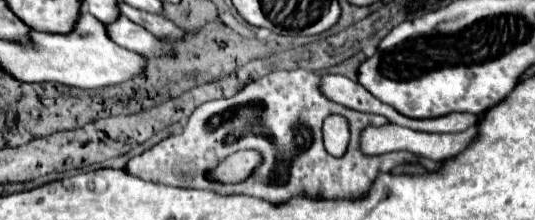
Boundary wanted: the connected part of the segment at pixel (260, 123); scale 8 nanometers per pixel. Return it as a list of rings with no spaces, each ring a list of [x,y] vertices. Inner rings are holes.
[[[295,69],[295,71],[273,71],[253,83],[249,83],[241,93],[237,93],[235,97],[229,99],[217,99],[217,101],[207,101],[205,105],[201,105],[197,111],[193,111],[193,115],[189,117],[187,127],[183,129],[183,133],[179,135],[171,135],[167,139],[163,139],[161,143],[157,143],[153,149],[133,157],[127,163],[127,171],[137,175],[137,177],[145,177],[145,181],[153,181],[153,183],[163,183],[163,185],[173,185],[173,187],[189,187],[189,189],[213,189],[217,193],[241,193],[241,195],[251,195],[251,197],[259,197],[271,203],[283,203],[299,193],[307,193],[311,197],[325,197],[325,199],[333,199],[333,197],[361,197],[369,185],[373,183],[373,179],[377,177],[377,173],[385,173],[391,171],[395,165],[399,165],[401,161],[421,161],[421,165],[425,169],[433,169],[437,167],[437,161],[429,161],[429,159],[421,159],[415,157],[407,151],[401,153],[385,153],[379,157],[367,157],[361,153],[359,147],[359,135],[361,129],[369,127],[369,125],[385,125],[387,119],[381,115],[373,115],[373,113],[361,113],[355,109],[349,109],[345,105],[337,105],[335,101],[329,101],[321,89],[319,89],[319,81],[321,75],[313,73],[313,71],[305,71],[305,69]],[[331,113],[341,113],[345,115],[349,121],[357,121],[357,127],[351,127],[351,141],[347,147],[347,153],[343,157],[331,157],[325,147],[323,147],[323,137],[321,137],[321,123],[327,115]],[[243,149],[255,149],[261,155],[261,165],[255,167],[255,171],[241,183],[229,185],[229,183],[219,183],[207,177],[209,171],[213,171],[227,155],[233,155],[235,151]]]

